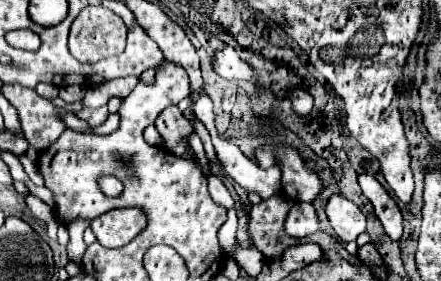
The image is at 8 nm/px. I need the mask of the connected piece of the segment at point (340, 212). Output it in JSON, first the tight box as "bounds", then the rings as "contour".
{"bounds":[326,194,366,244],"contour":[[[334,194],[328,200],[326,216],[328,216],[338,240],[344,244],[356,240],[360,234],[366,232],[366,216],[352,200],[344,198],[342,194]]]}

